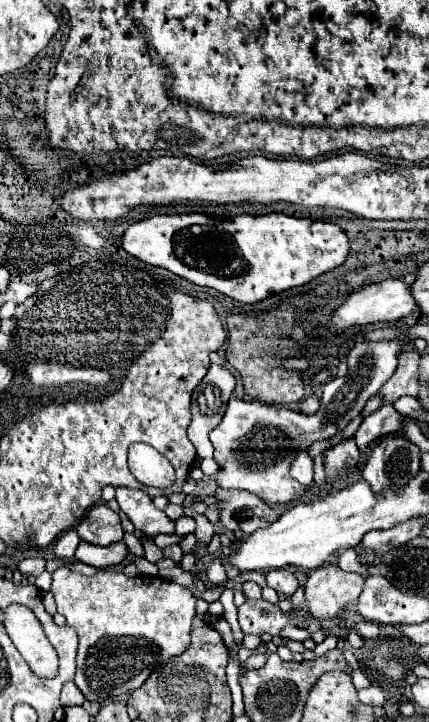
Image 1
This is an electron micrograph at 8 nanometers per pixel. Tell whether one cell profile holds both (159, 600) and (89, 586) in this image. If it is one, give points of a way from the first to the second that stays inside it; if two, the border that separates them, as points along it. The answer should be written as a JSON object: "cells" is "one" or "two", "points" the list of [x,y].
{"cells":"one","points":[[122,596]]}

